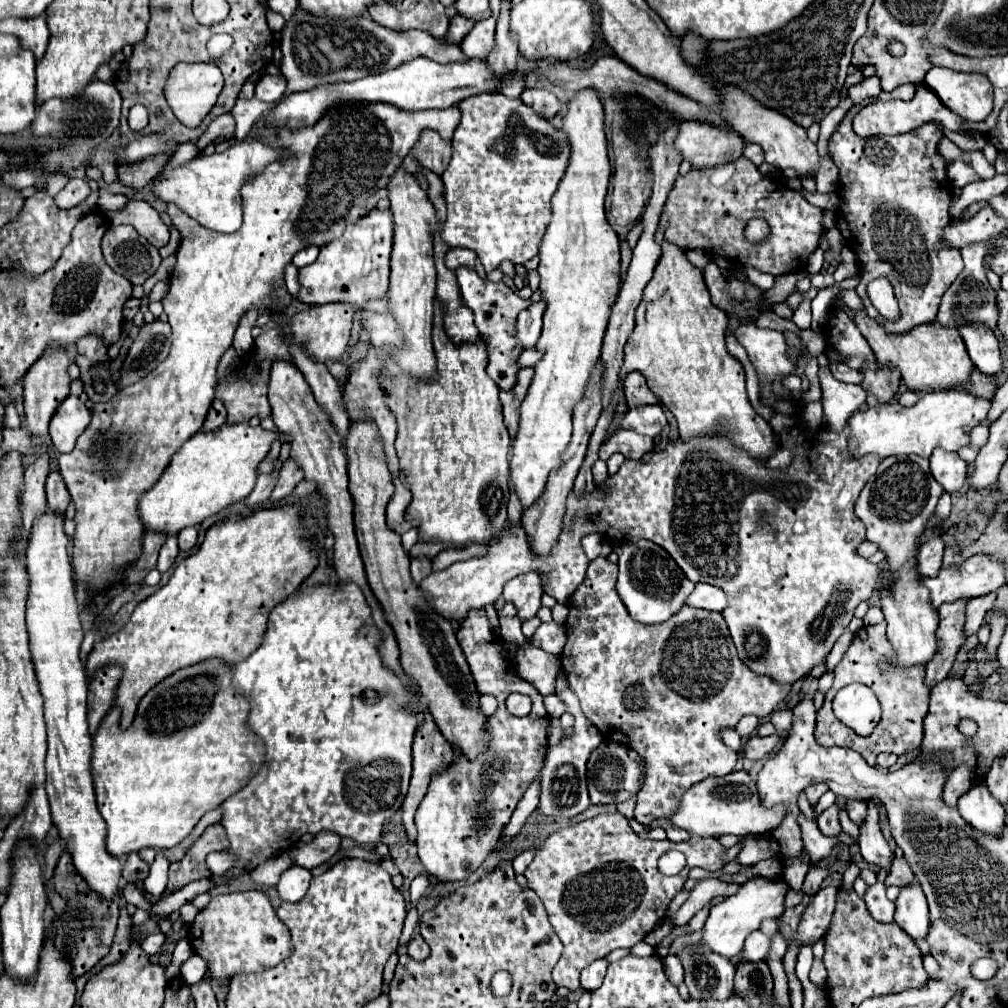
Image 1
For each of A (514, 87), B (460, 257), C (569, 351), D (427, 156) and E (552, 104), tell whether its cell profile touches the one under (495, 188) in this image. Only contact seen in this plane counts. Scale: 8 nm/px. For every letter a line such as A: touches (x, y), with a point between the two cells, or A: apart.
A: touches (509, 97)
B: touches (468, 249)
C: touches (556, 188)
D: touches (451, 156)
E: touches (533, 110)

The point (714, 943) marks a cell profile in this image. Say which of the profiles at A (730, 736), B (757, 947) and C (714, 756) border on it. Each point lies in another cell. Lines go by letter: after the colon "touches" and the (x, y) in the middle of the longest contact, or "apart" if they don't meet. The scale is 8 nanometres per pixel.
A: apart
B: touches (745, 939)
C: apart

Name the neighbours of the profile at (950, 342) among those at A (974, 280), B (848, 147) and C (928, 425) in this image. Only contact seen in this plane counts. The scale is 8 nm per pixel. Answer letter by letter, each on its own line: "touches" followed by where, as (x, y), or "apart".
A: touches (944, 327)
B: touches (906, 332)
C: touches (944, 389)

